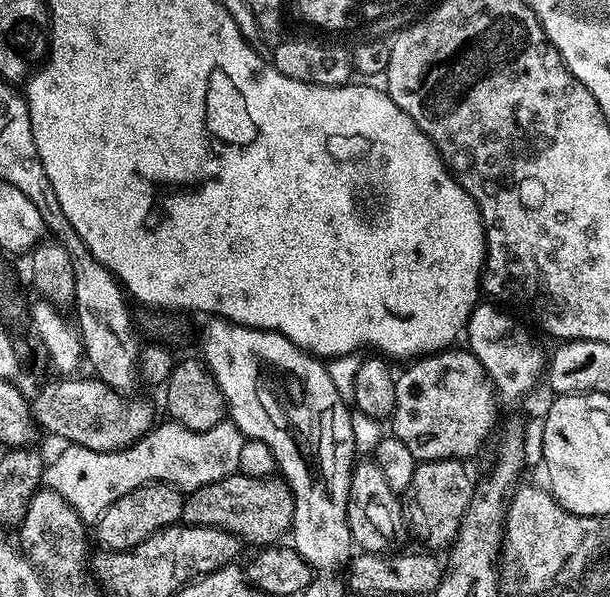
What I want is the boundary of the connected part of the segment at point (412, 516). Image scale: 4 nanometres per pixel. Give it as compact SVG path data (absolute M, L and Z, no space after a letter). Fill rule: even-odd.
M462 460L424 461L416 464L413 471L413 483L409 483L405 494L405 521L415 532L419 541L424 541L431 551L446 550L459 533L460 519L467 510L471 498L473 480L467 474Z

